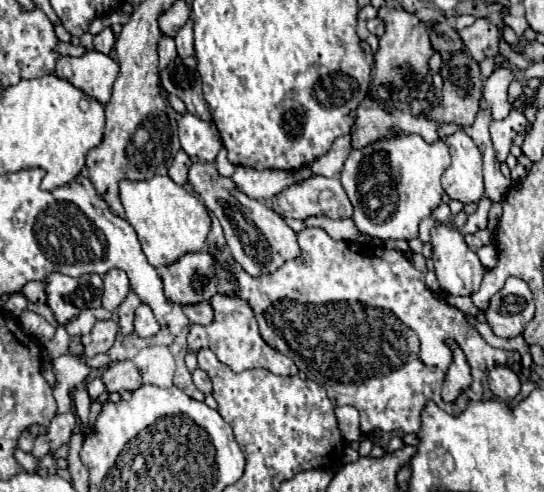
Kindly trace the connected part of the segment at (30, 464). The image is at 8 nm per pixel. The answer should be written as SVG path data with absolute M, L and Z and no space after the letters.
M18 450L18 452L16 452L16 460L18 460L18 462L24 466L24 470L26 470L28 474L38 474L40 460L38 460L38 458L34 458L32 454L26 454L26 452Z

